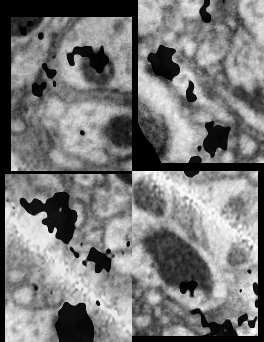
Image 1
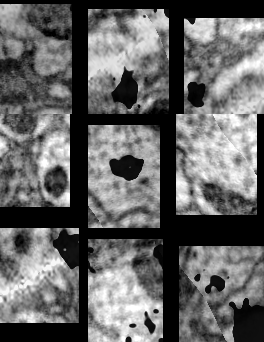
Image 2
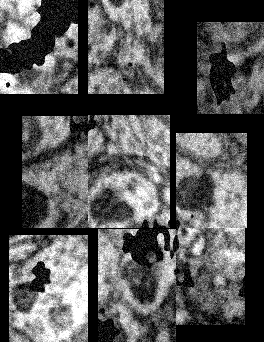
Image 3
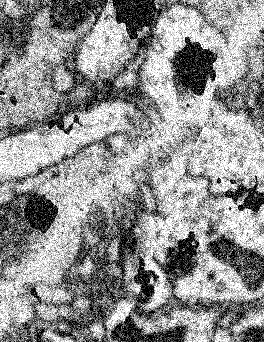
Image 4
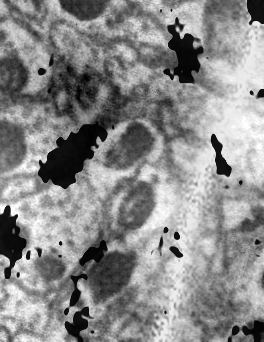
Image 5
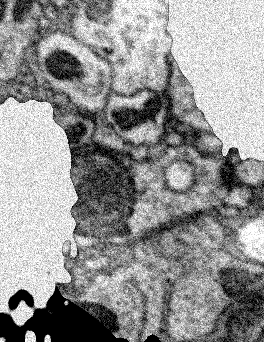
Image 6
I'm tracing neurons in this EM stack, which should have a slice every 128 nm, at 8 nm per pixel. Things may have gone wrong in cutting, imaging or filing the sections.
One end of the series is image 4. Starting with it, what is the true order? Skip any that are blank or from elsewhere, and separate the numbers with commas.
4, 2, 6, 3, 5, 1

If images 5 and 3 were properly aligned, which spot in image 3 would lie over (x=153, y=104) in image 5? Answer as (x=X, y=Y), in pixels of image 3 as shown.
(x=143, y=156)

